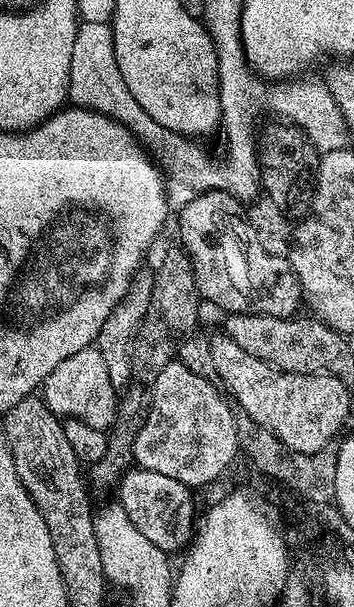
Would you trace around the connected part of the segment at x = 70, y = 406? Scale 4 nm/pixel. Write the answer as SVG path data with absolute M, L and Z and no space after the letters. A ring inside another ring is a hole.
M98 347L77 350L77 354L69 354L65 362L57 362L54 370L43 380L41 398L47 403L47 409L60 418L72 416L104 430L115 423L117 390L113 382L109 382L109 370L101 359Z

